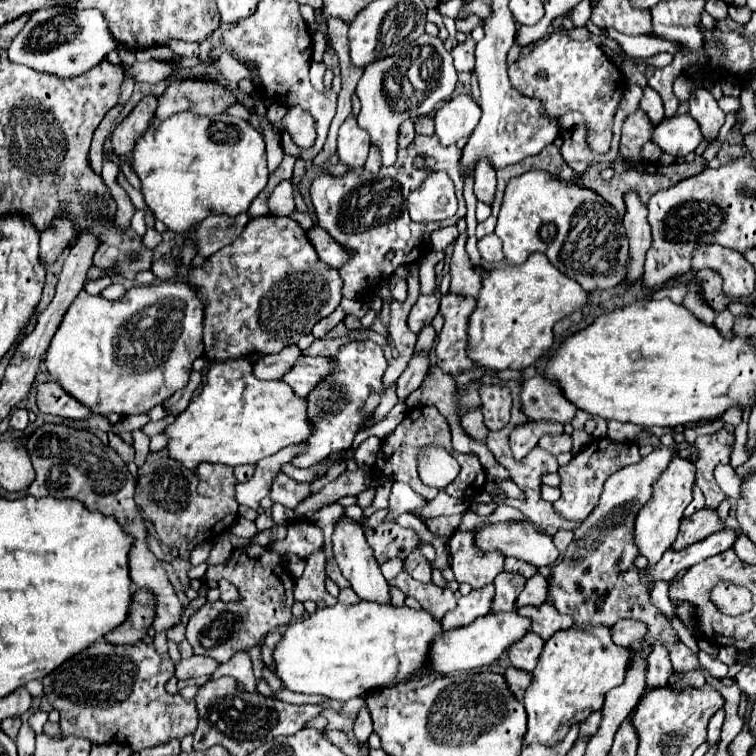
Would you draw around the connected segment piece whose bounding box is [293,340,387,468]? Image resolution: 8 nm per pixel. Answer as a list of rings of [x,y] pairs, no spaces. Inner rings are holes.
[[[351,340],[347,342],[339,354],[335,356],[339,372],[333,374],[333,380],[325,380],[317,392],[311,392],[309,398],[309,416],[315,420],[317,428],[313,428],[313,434],[307,444],[309,448],[293,460],[299,468],[309,468],[317,460],[327,458],[331,452],[347,450],[359,430],[359,424],[369,414],[363,412],[363,404],[369,398],[371,392],[381,390],[381,378],[387,368],[387,360],[383,356],[383,348],[371,340]]]

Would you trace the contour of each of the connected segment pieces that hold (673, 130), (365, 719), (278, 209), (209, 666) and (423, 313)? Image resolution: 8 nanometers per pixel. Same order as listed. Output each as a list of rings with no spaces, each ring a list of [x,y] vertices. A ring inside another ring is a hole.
[[[683,114],[663,118],[653,132],[653,142],[659,144],[663,152],[679,158],[693,152],[703,142],[703,132],[693,116]]]
[[[367,704],[361,706],[361,710],[359,710],[357,718],[355,718],[355,728],[353,730],[355,730],[355,738],[359,742],[365,742],[369,738],[369,734],[373,732],[373,724],[371,724],[371,716],[369,716]]]
[[[283,180],[269,196],[269,211],[275,216],[289,216],[295,210],[291,180]]]
[[[191,656],[189,660],[181,660],[175,666],[175,678],[189,680],[189,678],[199,678],[199,676],[209,676],[219,666],[221,664],[211,656]]]
[[[419,296],[419,300],[415,302],[415,306],[411,308],[411,314],[409,314],[411,332],[419,334],[425,326],[429,326],[433,322],[437,312],[439,312],[437,296]]]

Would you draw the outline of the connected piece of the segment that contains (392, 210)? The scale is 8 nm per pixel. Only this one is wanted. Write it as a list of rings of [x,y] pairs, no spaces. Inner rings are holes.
[[[417,134],[409,148],[399,150],[399,158],[393,166],[381,168],[375,176],[367,176],[365,170],[349,172],[345,176],[329,176],[321,172],[311,184],[311,202],[317,210],[317,224],[327,230],[339,244],[355,250],[355,258],[349,264],[339,268],[339,276],[343,278],[343,296],[345,298],[361,298],[381,280],[393,274],[397,264],[411,264],[425,256],[429,246],[429,234],[437,228],[443,228],[443,222],[427,222],[417,224],[409,218],[407,212],[407,196],[413,188],[421,184],[421,180],[435,170],[445,170],[449,178],[455,182],[455,192],[459,200],[457,218],[465,216],[465,200],[463,200],[463,180],[459,174],[459,158],[461,150],[457,146],[441,146],[437,136]],[[395,250],[395,258],[385,262],[385,254]]]

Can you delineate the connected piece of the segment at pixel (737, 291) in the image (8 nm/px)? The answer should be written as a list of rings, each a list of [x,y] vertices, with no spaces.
[[[711,244],[709,248],[701,248],[701,252],[693,254],[693,268],[695,270],[715,270],[723,278],[725,294],[731,298],[745,296],[745,282],[747,276],[753,276],[753,266],[741,256],[741,252],[731,248],[721,248]]]

